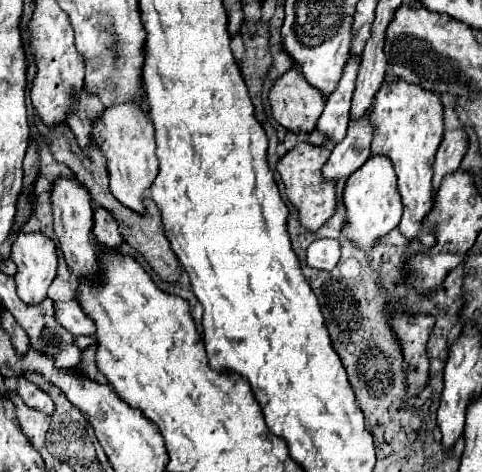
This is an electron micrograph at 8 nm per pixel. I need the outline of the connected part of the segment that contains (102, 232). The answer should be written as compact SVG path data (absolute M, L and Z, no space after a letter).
M101 206L93 210L93 234L99 244L105 244L109 248L117 248L121 244L121 234L115 218Z

